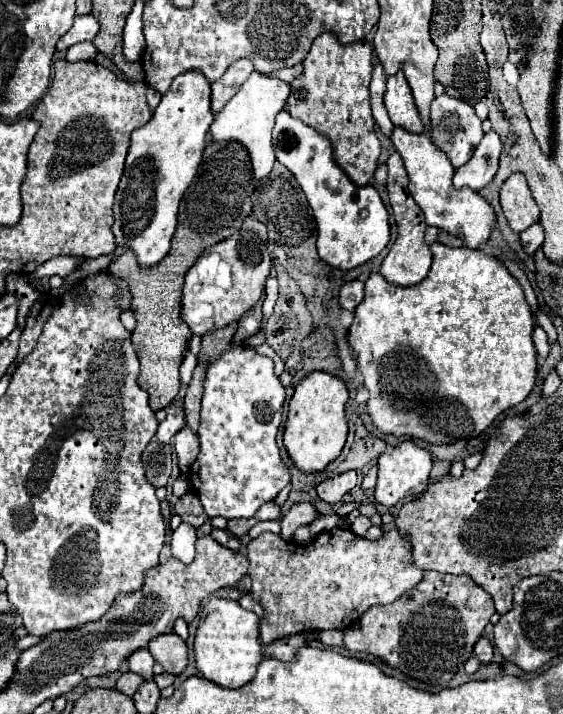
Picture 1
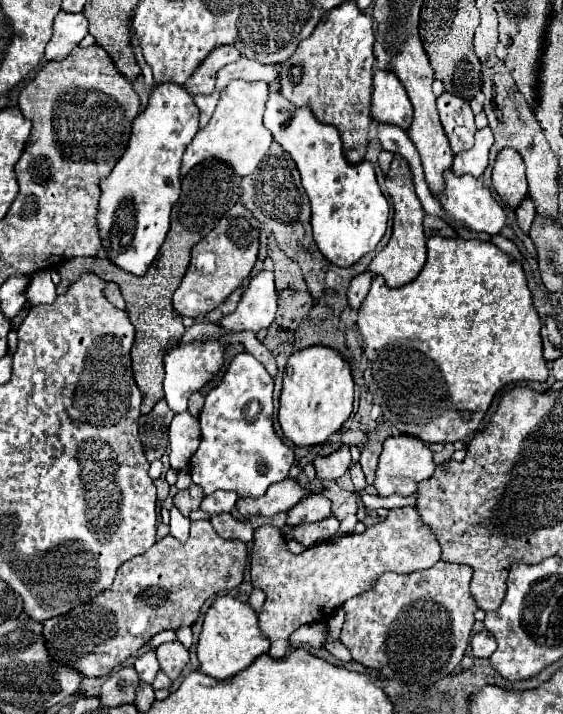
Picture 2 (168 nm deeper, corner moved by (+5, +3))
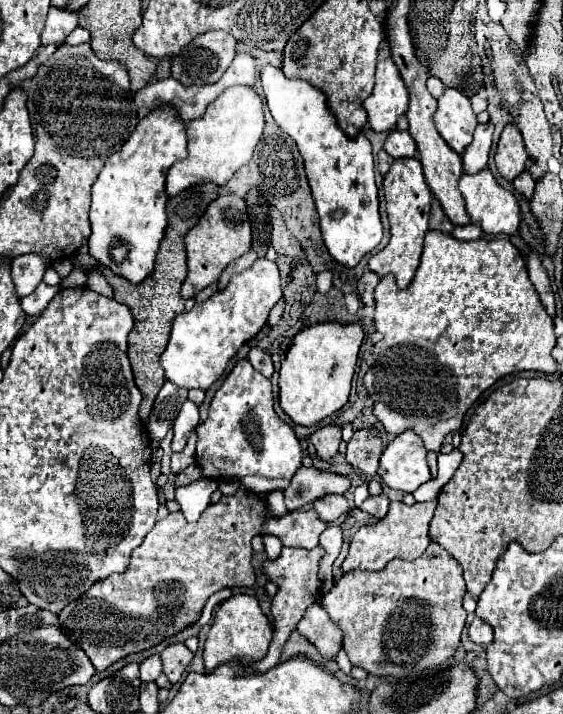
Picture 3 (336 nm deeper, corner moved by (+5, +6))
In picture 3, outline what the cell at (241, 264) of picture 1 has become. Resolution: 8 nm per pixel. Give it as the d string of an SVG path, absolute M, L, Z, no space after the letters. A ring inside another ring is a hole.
M220 194L216 200L210 202L200 222L194 228L190 228L188 234L184 236L186 254L188 254L188 276L182 284L180 294L184 298L192 298L200 290L204 290L210 282L216 282L220 278L220 272L232 260L248 252L250 242L252 242L252 230L246 214L246 202L236 194Z

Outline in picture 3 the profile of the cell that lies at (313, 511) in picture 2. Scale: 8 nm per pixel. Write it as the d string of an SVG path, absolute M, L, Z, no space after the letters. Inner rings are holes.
M330 494L330 496L322 496L318 498L314 504L314 510L318 512L318 516L322 520L336 520L340 518L342 514L346 514L350 510L350 504L344 496L338 496L338 494Z

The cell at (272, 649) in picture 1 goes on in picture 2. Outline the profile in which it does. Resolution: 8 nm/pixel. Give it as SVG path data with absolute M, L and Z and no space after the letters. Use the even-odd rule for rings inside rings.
M312 623L312 625L302 625L300 629L296 629L290 635L290 647L298 647L298 645L312 645L312 647L322 647L324 641L324 627L326 623Z

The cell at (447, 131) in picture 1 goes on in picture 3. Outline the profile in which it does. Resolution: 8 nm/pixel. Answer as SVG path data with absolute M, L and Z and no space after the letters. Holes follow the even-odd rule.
M446 88L438 98L434 126L454 152L464 154L466 146L472 142L472 132L478 126L478 120L470 100L456 88Z

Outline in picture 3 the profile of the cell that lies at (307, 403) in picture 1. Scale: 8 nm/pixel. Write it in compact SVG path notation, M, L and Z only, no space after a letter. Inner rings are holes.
M318 322L302 328L290 342L280 366L280 406L300 426L312 426L348 402L350 382L364 340L360 324Z

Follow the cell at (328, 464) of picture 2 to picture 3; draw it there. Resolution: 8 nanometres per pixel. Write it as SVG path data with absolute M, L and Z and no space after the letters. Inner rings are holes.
M328 424L328 426L322 426L318 428L312 436L310 436L310 442L314 444L318 456L322 460L330 460L332 456L336 456L338 452L338 444L340 444L340 426L338 424Z

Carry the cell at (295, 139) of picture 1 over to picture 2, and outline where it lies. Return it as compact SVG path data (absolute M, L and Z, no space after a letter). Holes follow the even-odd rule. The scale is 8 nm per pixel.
M270 91L264 125L284 151L286 145L292 145L292 161L296 163L302 187L310 197L314 241L320 253L338 267L350 267L362 255L374 251L386 233L390 207L378 187L372 163L362 161L362 165L350 165L342 153L338 129L314 119L310 109L294 107L278 91Z

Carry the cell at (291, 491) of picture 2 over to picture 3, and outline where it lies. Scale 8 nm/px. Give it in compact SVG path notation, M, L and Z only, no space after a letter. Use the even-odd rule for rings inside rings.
M300 466L290 486L284 490L286 508L298 510L310 506L314 500L326 494L344 494L350 488L350 484L352 484L350 476Z

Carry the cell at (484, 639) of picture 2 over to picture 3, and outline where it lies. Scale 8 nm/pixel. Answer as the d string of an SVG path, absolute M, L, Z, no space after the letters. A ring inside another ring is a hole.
M474 618L474 620L472 620L472 624L470 624L470 628L468 628L468 634L470 634L470 640L472 640L472 642L482 644L482 646L488 646L490 640L494 638L494 636L492 636L492 626L486 624L486 622L480 620L480 618Z

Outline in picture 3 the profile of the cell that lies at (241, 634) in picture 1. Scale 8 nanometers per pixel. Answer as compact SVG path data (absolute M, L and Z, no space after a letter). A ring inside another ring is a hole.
M248 594L230 596L226 602L220 604L204 646L206 670L214 670L216 666L228 664L234 660L240 664L252 664L264 658L272 642L272 634L274 634L274 626L270 624L268 616L260 610L260 604L254 596L248 596Z

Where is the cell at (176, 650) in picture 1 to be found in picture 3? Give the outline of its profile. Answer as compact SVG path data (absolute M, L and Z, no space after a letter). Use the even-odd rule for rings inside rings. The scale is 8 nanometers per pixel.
M184 644L168 646L160 656L162 656L162 664L164 664L164 674L168 676L168 680L172 684L176 684L180 680L180 676L186 670L186 666L194 658L194 654Z

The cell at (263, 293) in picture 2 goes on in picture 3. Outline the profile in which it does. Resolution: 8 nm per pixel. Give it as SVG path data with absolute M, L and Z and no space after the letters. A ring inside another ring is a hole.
M258 258L250 268L234 274L226 288L216 290L206 302L196 304L190 312L182 312L174 318L170 342L160 356L166 378L180 388L208 390L222 376L228 360L238 348L262 330L268 312L280 298L282 286L276 262Z

